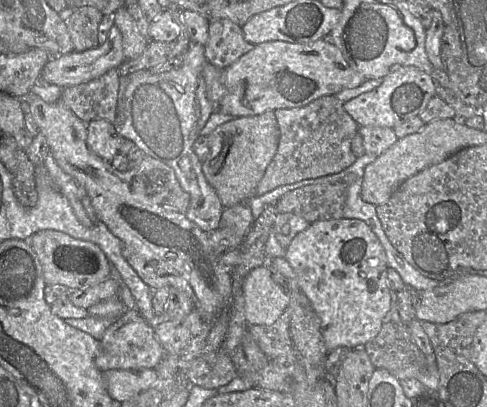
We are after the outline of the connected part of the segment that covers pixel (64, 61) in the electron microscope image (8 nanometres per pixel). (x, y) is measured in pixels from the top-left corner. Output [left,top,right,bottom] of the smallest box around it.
[39,25,125,88]

